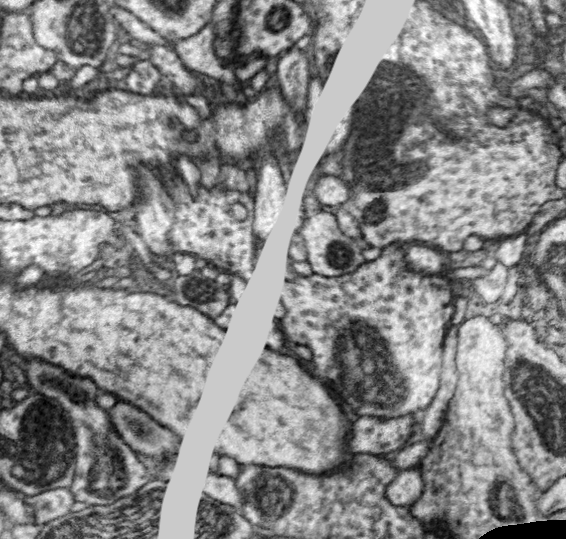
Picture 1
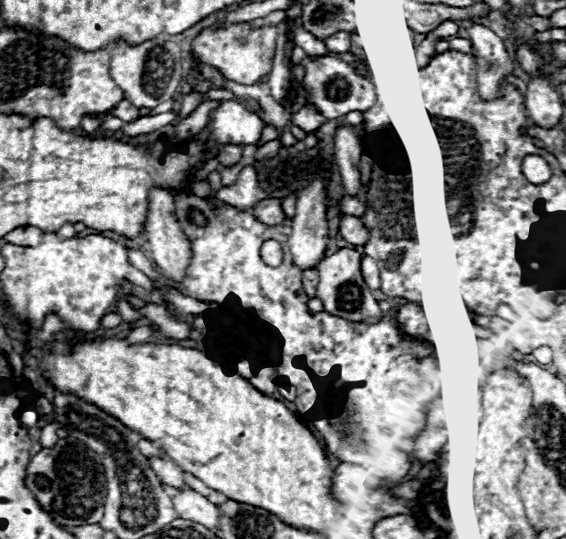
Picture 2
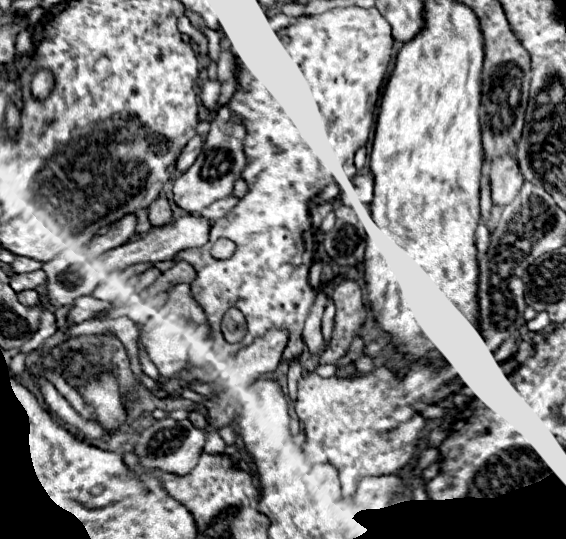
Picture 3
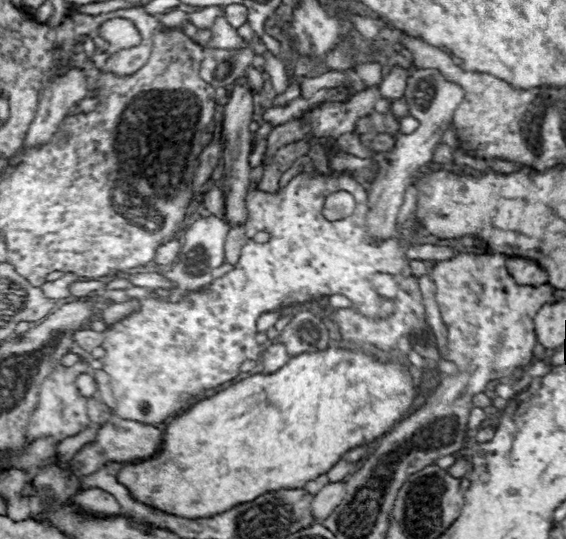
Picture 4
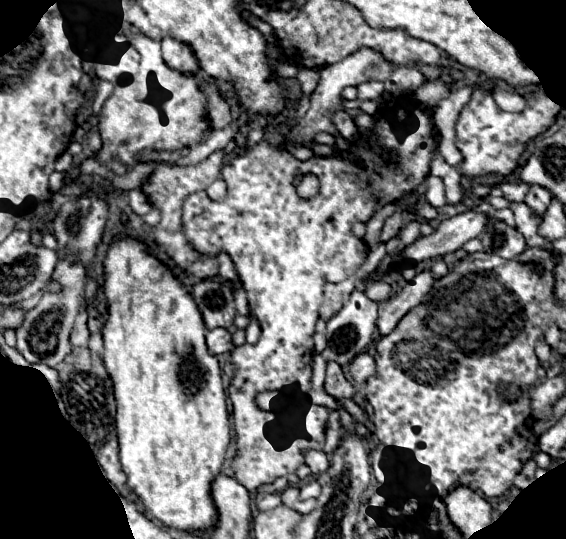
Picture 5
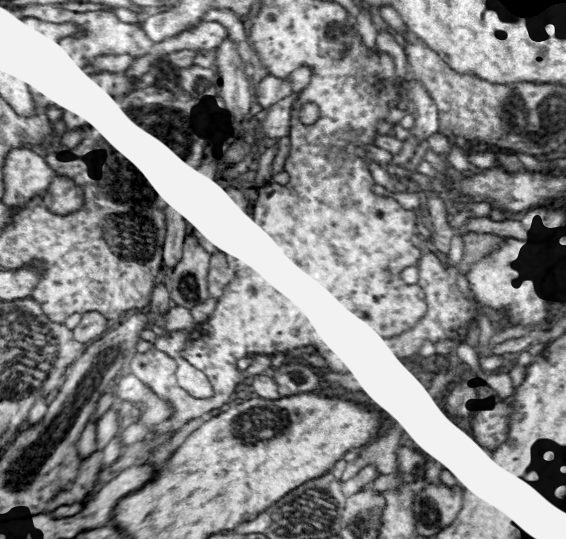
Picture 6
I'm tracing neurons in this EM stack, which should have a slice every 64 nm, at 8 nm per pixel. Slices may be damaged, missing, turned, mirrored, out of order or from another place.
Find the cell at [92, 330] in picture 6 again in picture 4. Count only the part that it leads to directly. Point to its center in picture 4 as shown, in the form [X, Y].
[55, 290]

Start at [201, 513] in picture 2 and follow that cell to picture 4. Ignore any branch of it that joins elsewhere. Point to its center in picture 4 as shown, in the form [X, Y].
[321, 505]

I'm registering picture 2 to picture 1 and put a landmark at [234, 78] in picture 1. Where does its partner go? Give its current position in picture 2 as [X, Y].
[285, 130]

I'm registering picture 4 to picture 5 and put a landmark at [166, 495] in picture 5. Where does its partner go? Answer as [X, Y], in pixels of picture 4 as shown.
[161, 492]

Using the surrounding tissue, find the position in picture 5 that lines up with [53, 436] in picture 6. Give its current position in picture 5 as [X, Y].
[327, 525]

